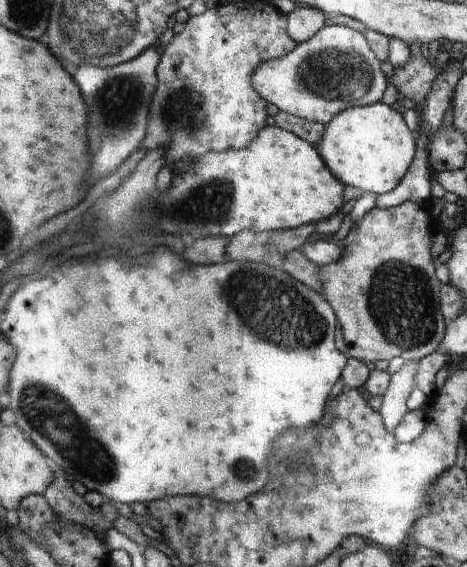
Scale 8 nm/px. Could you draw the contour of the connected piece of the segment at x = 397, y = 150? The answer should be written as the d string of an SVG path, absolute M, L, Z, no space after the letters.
M380 101L338 112L325 125L315 149L343 185L356 187L364 193L381 195L390 192L406 174L414 160L416 137L408 129L402 115Z

